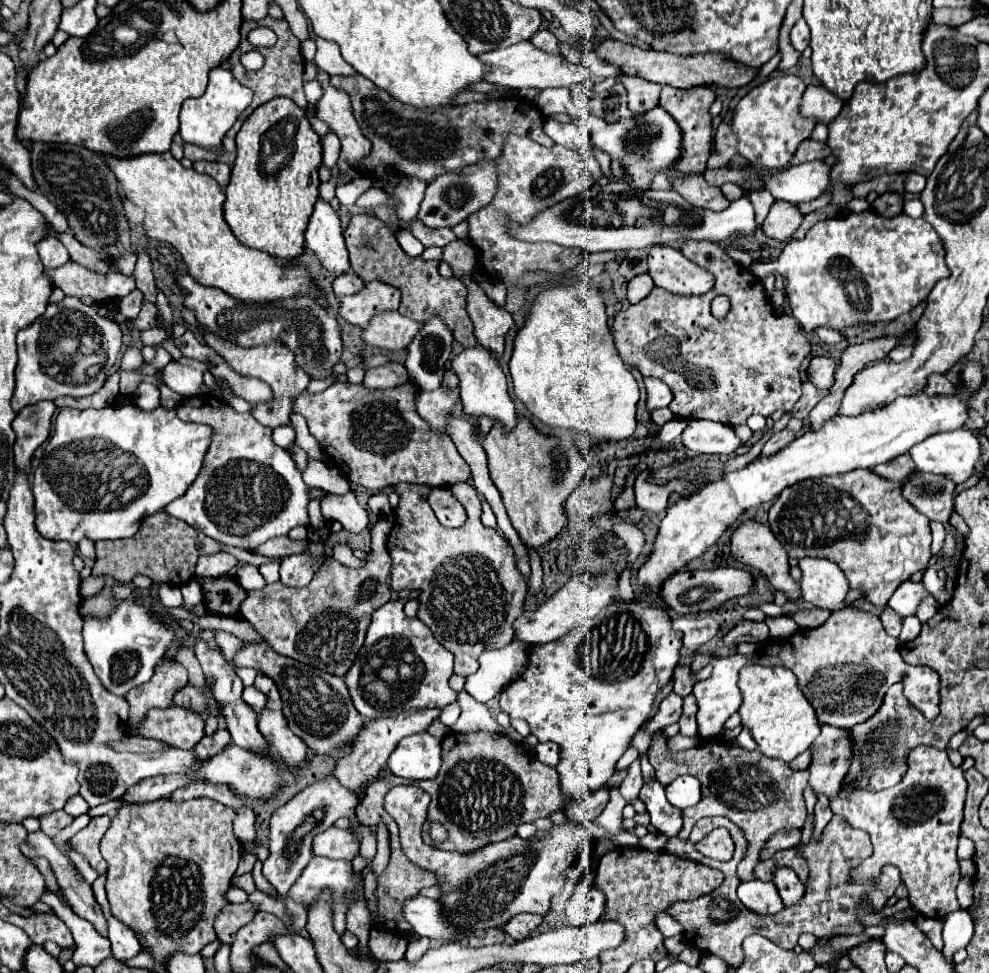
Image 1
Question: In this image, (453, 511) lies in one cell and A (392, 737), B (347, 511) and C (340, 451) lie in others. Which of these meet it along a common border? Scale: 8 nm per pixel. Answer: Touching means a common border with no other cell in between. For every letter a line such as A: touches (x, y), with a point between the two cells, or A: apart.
A: apart
B: apart
C: touches (440, 486)

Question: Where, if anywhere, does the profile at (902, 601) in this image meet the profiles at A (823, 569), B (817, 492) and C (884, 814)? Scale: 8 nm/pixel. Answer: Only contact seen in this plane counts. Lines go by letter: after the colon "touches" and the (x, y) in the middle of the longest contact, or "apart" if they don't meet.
A: apart
B: touches (896, 589)
C: apart

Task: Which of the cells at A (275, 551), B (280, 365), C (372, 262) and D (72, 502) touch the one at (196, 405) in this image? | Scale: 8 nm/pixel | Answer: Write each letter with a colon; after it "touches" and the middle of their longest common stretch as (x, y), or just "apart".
A: touches (269, 540)
B: touches (259, 421)
C: apart
D: touches (205, 454)

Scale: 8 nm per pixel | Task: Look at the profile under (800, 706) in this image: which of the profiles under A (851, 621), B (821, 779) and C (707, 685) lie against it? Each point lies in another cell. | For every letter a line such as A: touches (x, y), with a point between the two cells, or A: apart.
A: touches (797, 685)
B: touches (817, 735)
C: touches (738, 681)

